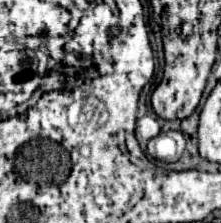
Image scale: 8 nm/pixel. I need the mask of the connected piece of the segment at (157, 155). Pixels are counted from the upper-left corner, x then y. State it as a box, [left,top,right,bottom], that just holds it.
[147,132,185,162]

